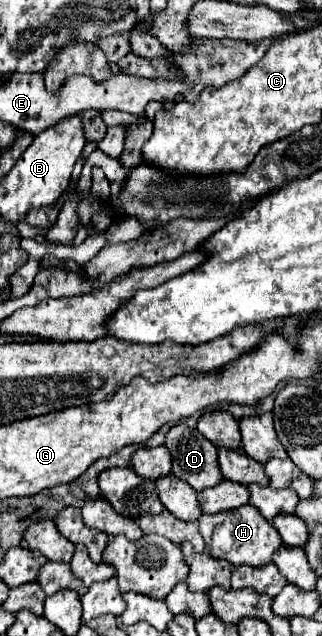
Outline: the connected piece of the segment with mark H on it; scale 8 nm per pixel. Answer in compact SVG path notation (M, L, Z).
M252 504L234 508L234 510L224 510L214 516L202 516L198 522L200 522L200 534L206 540L208 552L216 558L228 560L234 566L240 566L240 564L266 566L268 562L272 562L272 554L282 544L276 528Z

